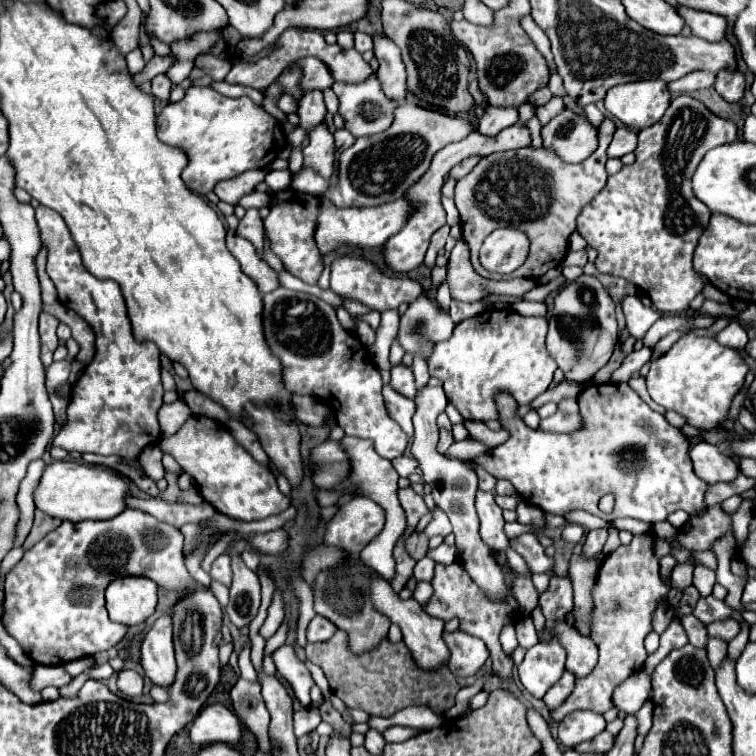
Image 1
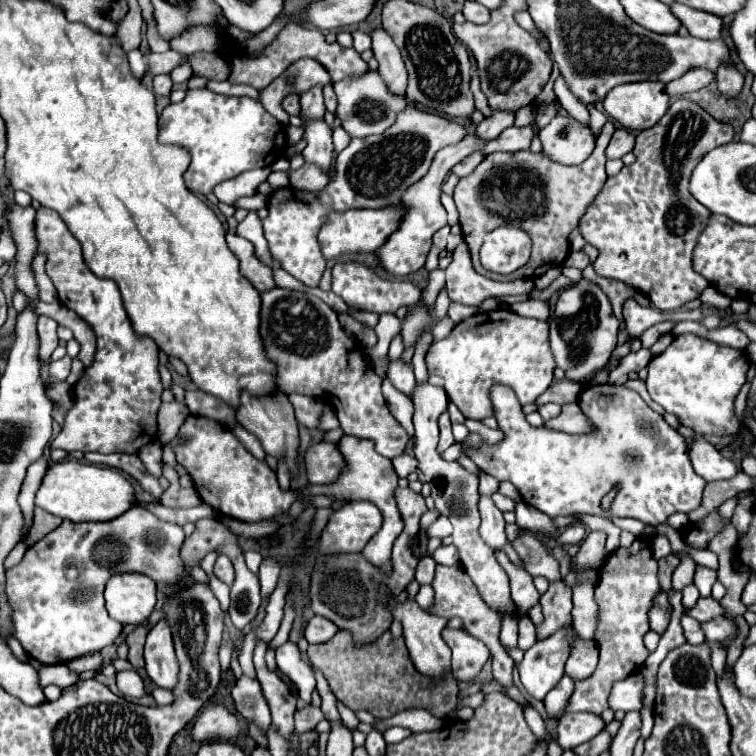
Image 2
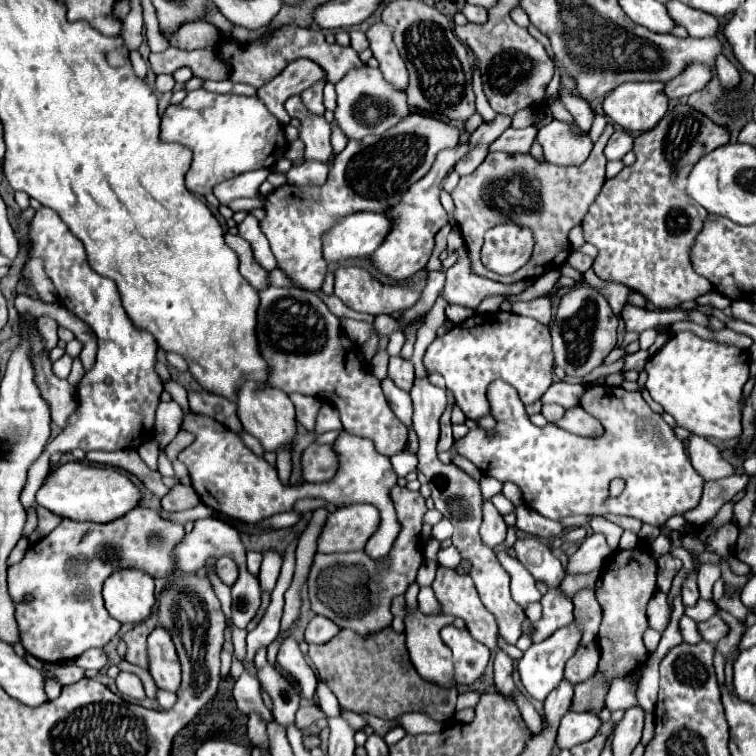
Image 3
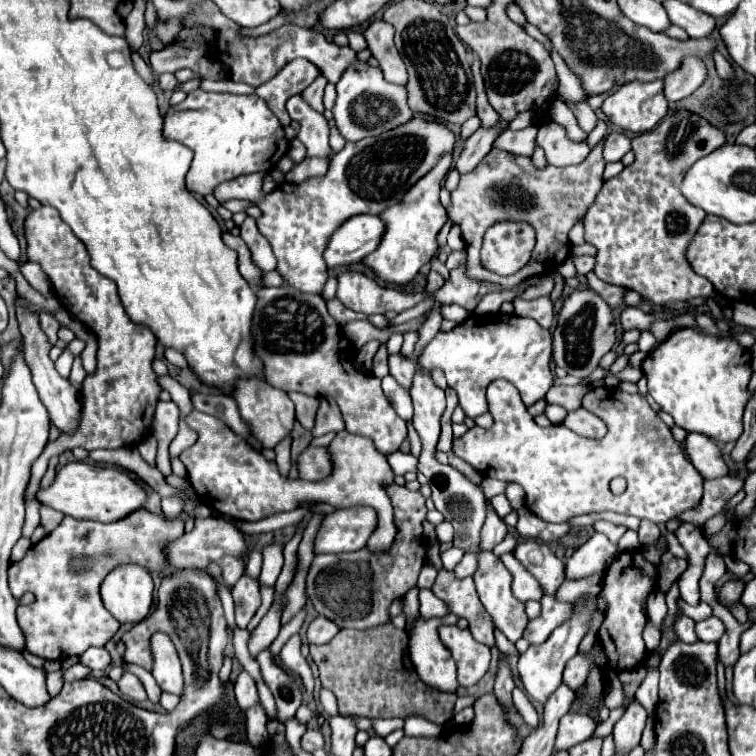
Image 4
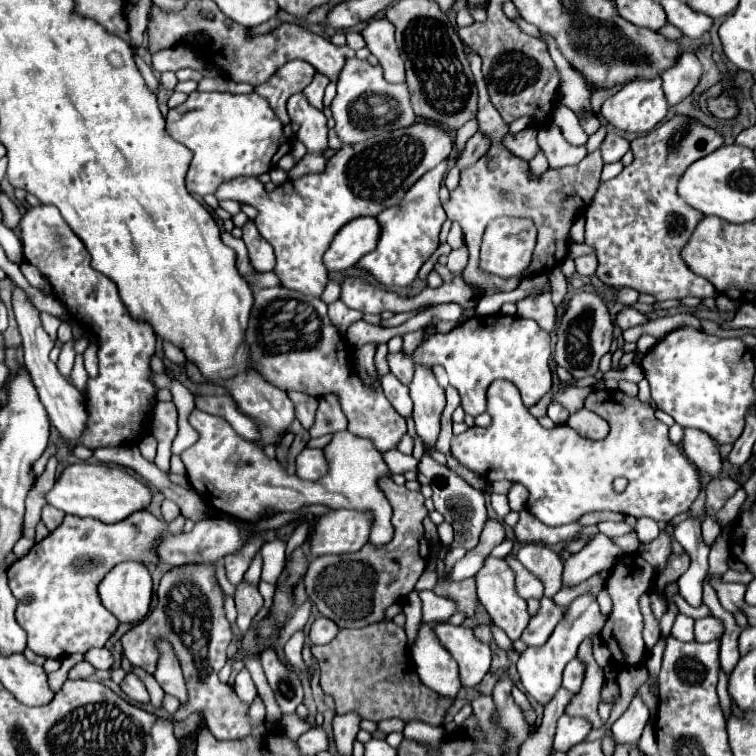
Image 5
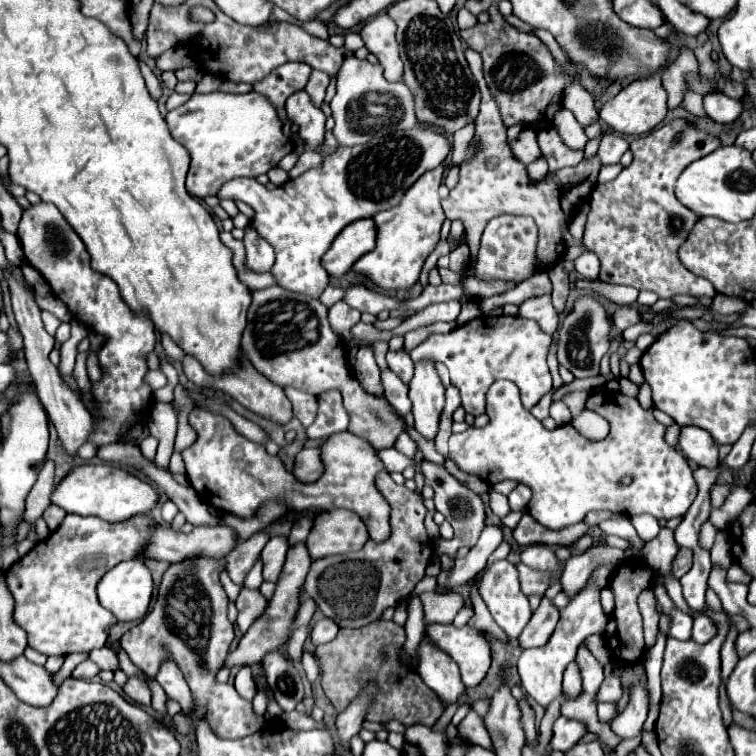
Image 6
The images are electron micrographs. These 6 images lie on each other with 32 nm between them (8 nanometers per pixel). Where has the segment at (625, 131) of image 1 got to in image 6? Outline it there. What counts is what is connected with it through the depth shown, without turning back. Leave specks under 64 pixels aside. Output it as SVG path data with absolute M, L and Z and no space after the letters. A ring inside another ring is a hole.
M604 134L600 148L598 148L598 156L602 160L602 164L616 164L620 162L622 154L628 150L628 142L618 136L618 134Z

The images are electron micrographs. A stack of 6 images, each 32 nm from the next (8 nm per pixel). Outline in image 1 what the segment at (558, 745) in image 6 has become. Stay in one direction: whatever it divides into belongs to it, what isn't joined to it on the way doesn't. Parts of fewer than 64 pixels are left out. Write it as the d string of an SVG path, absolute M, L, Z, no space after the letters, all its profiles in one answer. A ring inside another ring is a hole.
M576 710L560 722L558 740L564 746L574 748L576 744L600 734L604 728L606 728L606 720L602 714L594 710Z

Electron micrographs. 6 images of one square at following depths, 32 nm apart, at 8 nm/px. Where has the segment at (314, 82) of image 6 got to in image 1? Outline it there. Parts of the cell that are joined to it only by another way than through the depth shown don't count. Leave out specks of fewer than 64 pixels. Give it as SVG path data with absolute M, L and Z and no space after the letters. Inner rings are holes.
M310 90L304 94L304 100L300 100L298 104L298 126L304 128L306 132L312 132L320 122L322 118L326 116L326 106L324 106L324 98L322 98L322 92L316 92L316 90Z

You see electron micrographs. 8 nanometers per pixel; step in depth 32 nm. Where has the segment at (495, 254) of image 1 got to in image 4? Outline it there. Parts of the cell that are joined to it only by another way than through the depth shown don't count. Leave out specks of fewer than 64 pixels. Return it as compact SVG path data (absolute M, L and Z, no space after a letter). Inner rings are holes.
M500 222L486 230L482 244L482 266L490 272L510 276L518 272L532 254L532 226L520 222Z

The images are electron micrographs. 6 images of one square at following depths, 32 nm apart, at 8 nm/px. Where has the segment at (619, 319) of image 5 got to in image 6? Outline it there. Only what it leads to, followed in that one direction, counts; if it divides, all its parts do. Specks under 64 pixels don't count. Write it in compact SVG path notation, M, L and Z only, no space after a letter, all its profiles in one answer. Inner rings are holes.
M630 306L618 308L618 310L614 312L614 316L612 316L612 324L614 324L620 332L624 332L628 326L638 324L638 322L642 322L642 316L640 316L634 308L630 308Z

